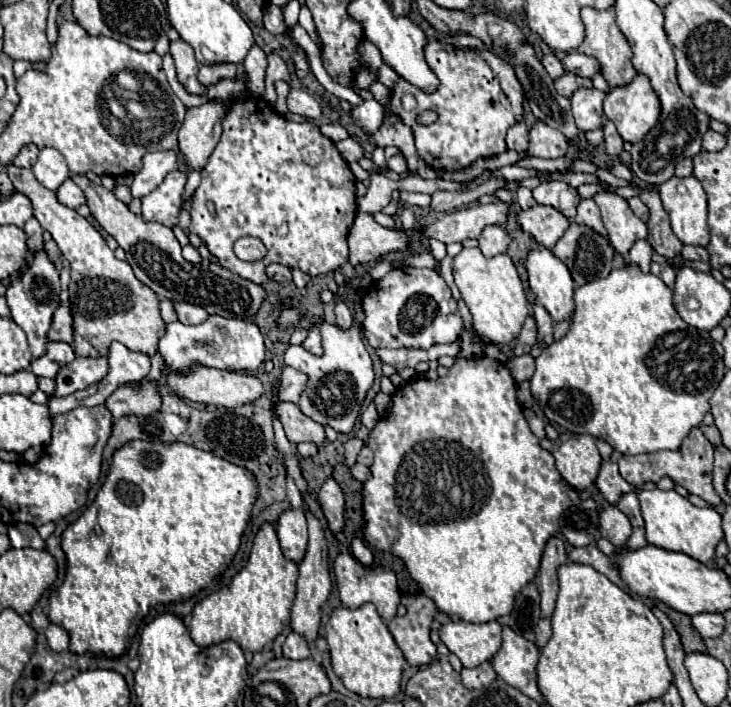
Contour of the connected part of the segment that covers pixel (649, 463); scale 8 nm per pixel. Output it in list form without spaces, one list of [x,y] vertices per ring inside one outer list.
[[[692,428],[690,434],[682,442],[682,450],[678,452],[652,452],[652,454],[636,454],[636,456],[622,456],[618,466],[620,474],[632,486],[642,486],[644,482],[652,480],[658,482],[664,476],[670,476],[676,484],[684,486],[690,494],[700,496],[708,502],[708,486],[712,486],[712,454],[714,448],[706,440],[700,428]]]

